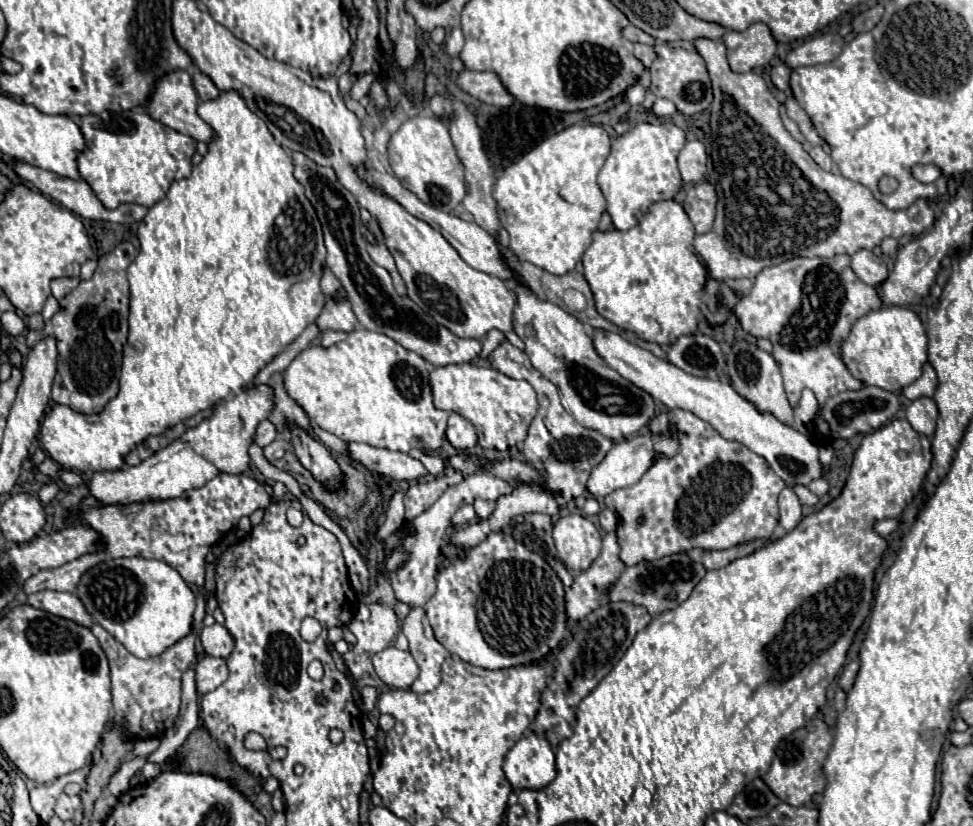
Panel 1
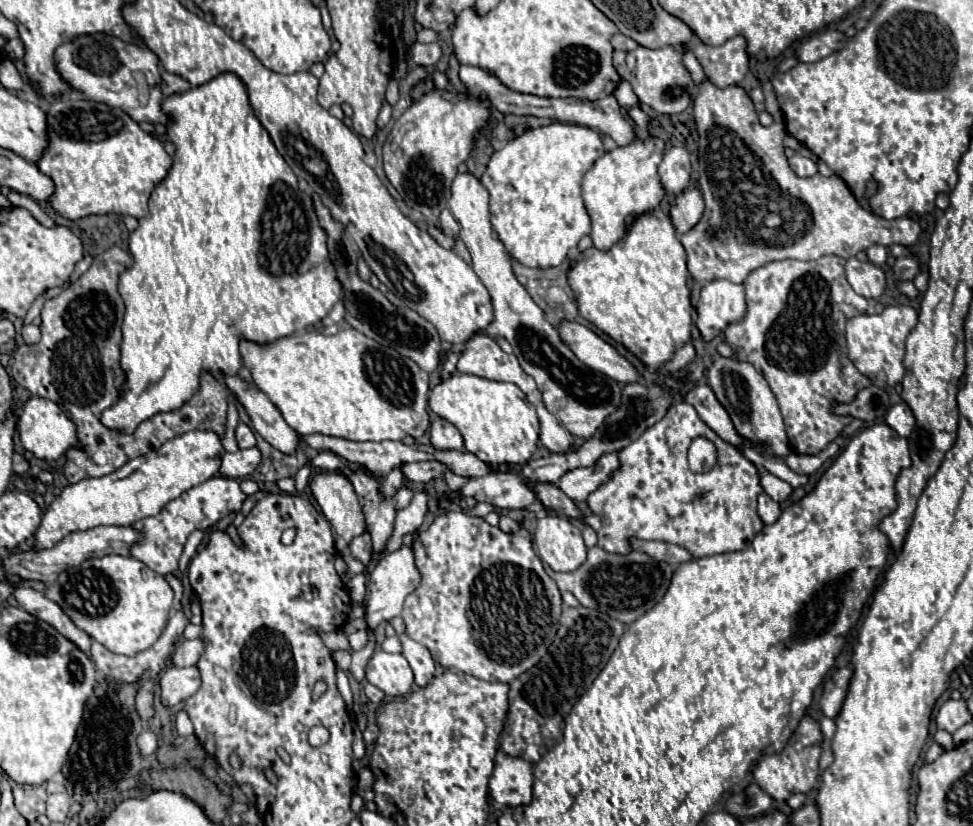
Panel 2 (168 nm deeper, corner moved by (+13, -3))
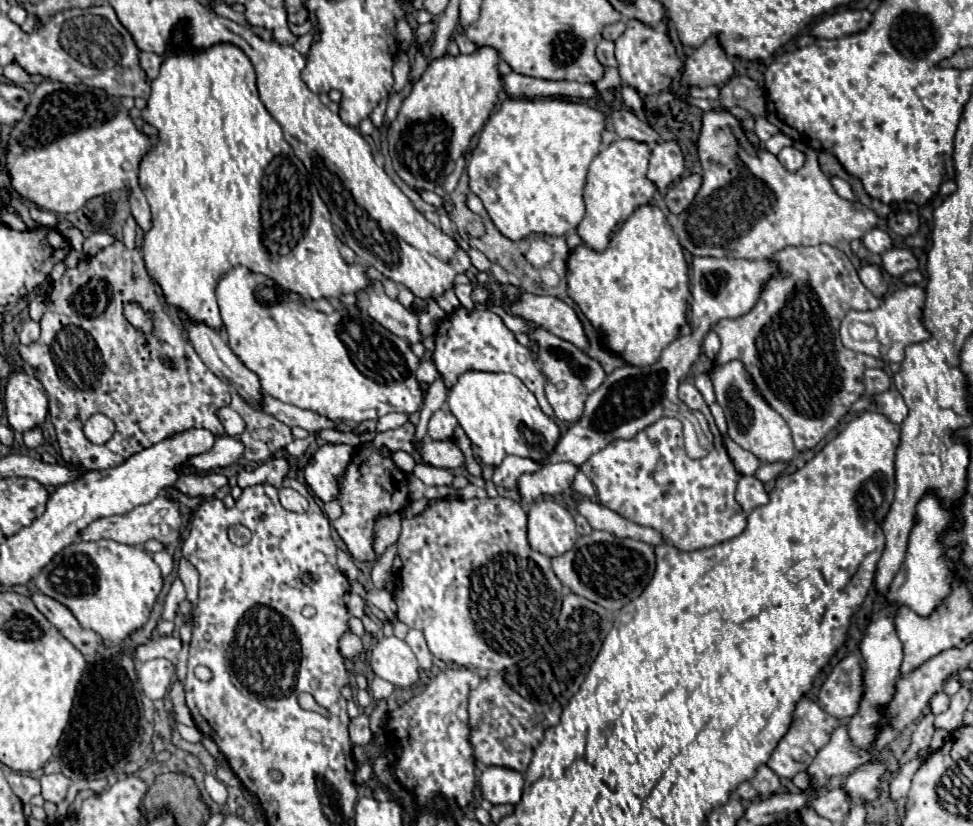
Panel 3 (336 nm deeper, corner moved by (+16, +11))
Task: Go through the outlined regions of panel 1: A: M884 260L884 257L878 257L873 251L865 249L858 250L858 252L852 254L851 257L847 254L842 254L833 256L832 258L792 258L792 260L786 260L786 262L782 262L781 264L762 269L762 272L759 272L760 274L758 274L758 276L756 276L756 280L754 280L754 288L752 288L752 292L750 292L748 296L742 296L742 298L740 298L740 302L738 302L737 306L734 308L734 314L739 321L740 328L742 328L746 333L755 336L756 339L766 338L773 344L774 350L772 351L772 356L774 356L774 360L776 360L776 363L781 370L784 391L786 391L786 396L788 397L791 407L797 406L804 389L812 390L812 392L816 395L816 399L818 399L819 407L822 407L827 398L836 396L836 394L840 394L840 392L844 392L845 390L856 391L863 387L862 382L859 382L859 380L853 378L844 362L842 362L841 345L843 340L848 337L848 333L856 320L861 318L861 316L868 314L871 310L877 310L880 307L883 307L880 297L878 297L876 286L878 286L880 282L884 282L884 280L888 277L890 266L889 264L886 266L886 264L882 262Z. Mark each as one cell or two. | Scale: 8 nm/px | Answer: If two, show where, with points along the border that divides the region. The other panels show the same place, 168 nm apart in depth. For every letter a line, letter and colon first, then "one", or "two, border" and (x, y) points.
A: two, border (850, 257), (849, 266), (851, 269), (863, 281), (875, 287)

